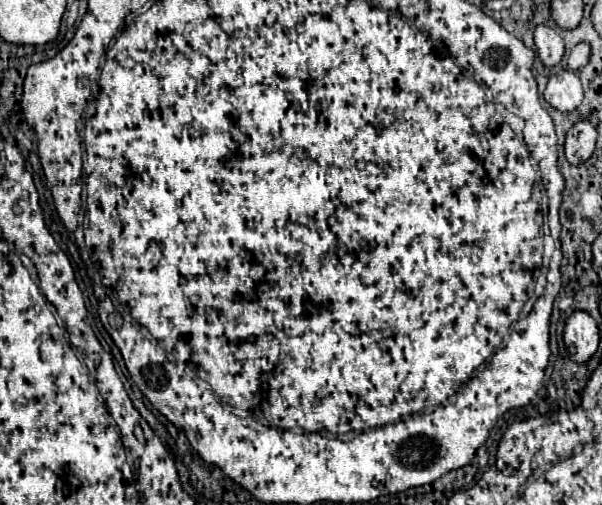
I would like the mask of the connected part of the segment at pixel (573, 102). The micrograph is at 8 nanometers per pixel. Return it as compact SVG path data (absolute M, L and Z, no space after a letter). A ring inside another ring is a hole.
M560 71L550 77L544 99L558 111L574 111L582 103L582 85L574 71Z

